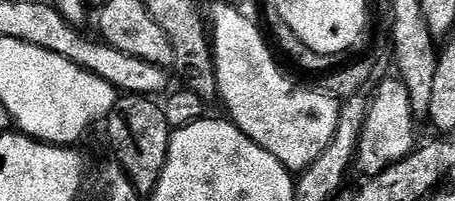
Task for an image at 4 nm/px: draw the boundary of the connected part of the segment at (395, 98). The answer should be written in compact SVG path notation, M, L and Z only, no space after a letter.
M398 78L381 81L375 97L373 95L370 97L367 106L367 116L364 118L363 129L359 134L359 145L353 159L354 167L359 167L364 177L375 176L414 152L417 147L415 123L417 120L412 113L411 99L403 81Z

